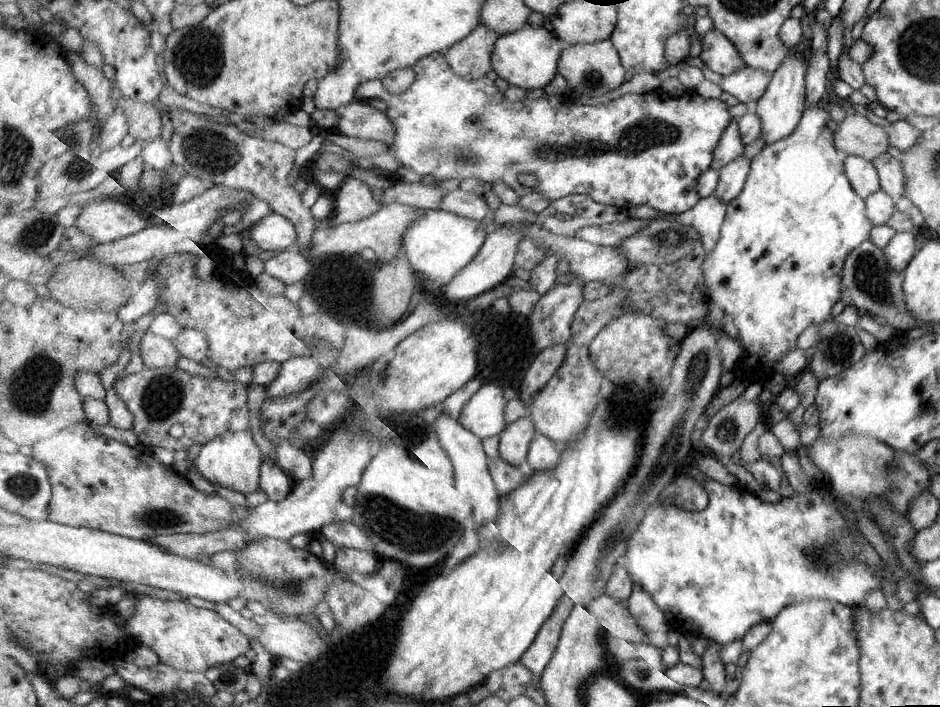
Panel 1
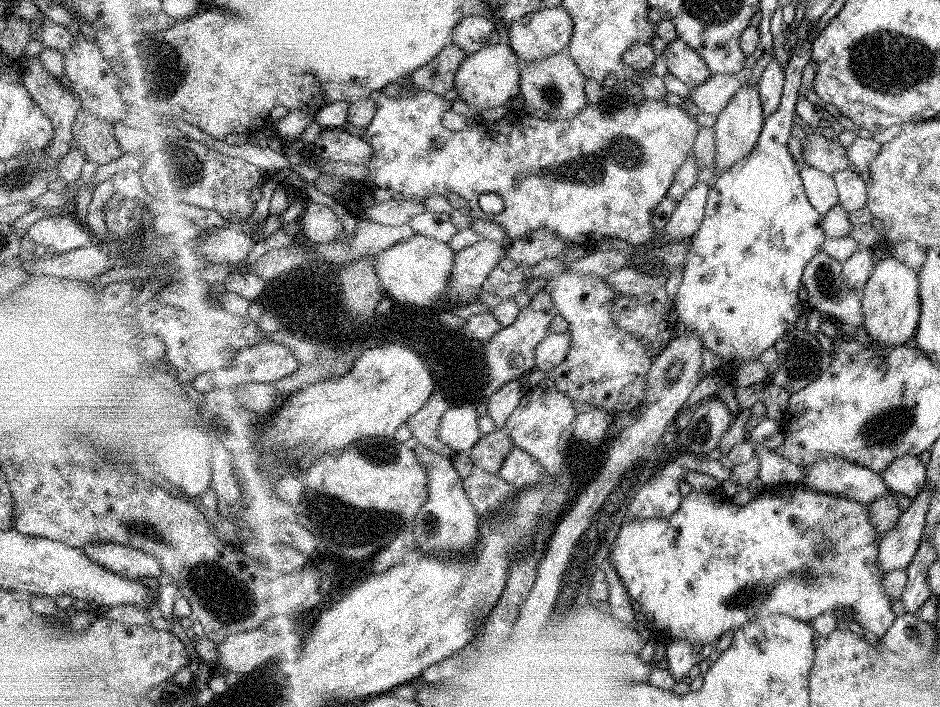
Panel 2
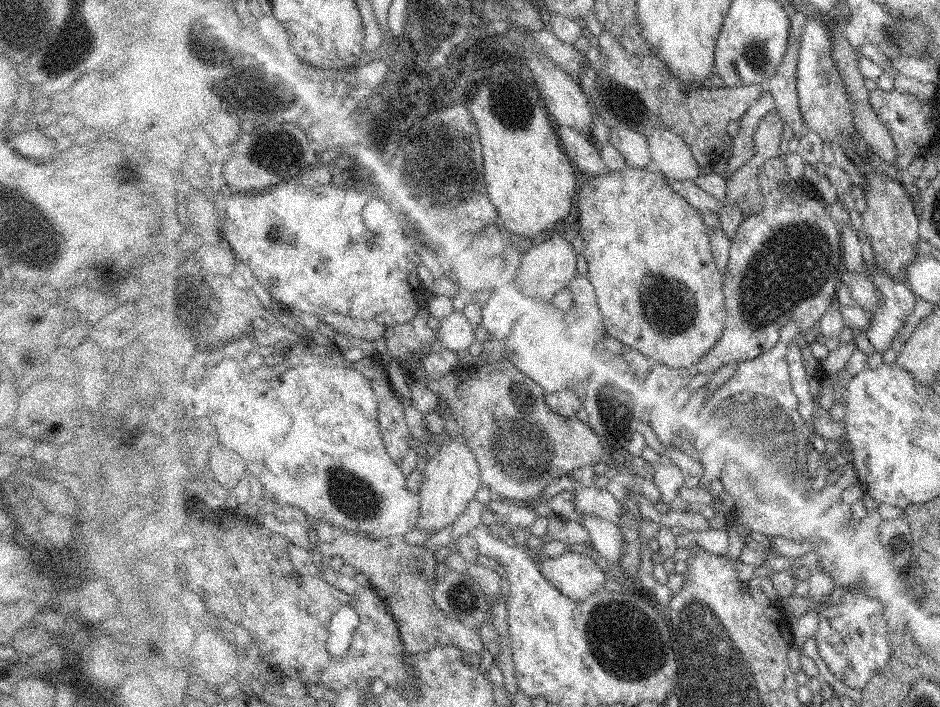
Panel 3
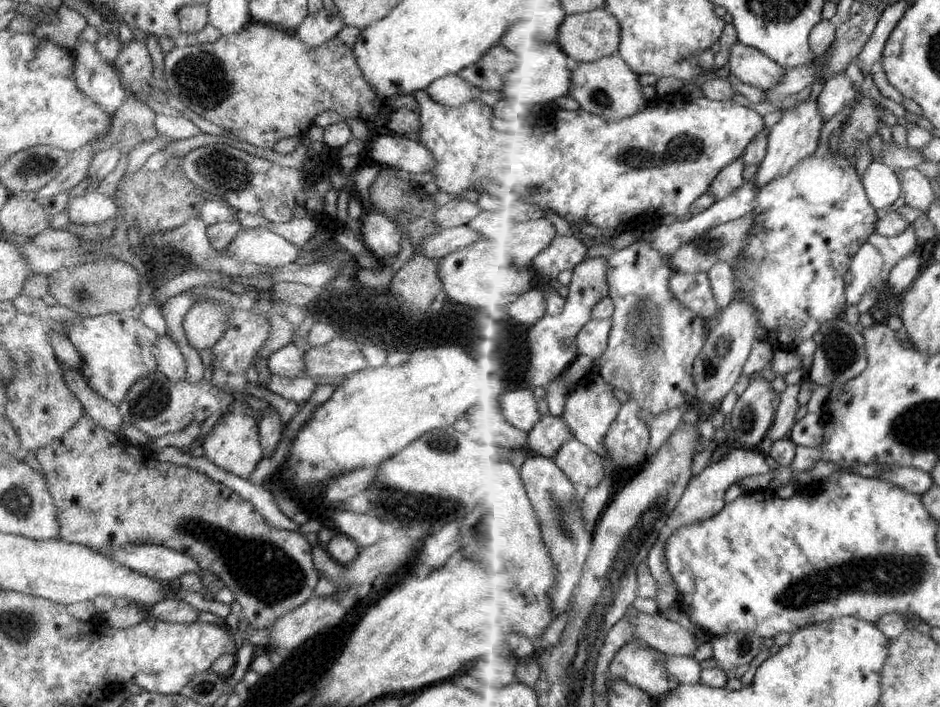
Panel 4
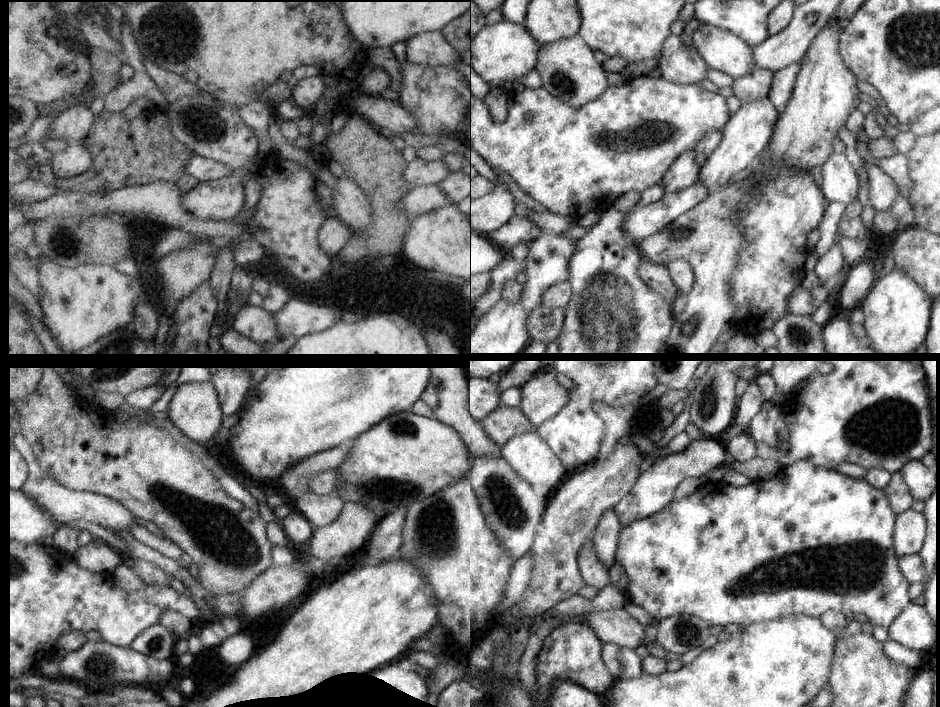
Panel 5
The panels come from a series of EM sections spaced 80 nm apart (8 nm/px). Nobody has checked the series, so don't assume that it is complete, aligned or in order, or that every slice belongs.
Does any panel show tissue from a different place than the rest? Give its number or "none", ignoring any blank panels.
3

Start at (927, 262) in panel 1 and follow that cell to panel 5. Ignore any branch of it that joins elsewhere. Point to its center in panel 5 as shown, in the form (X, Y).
(895, 313)

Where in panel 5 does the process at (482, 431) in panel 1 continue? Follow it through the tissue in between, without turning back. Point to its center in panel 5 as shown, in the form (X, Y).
(480, 398)

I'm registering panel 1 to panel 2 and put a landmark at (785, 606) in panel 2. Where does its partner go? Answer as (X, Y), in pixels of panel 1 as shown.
(833, 593)

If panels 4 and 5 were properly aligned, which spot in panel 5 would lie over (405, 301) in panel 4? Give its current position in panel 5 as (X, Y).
(360, 263)

